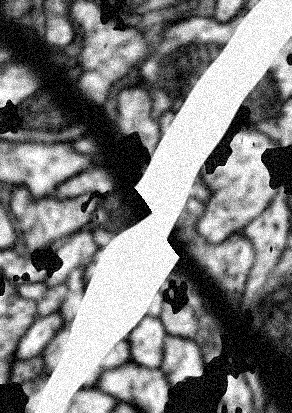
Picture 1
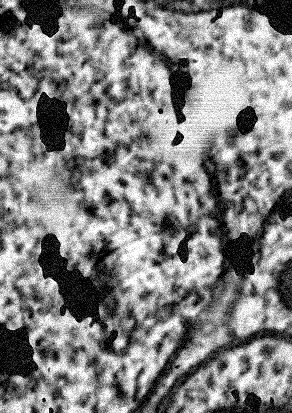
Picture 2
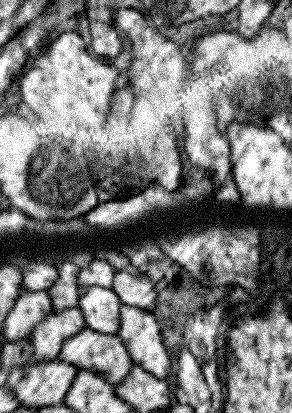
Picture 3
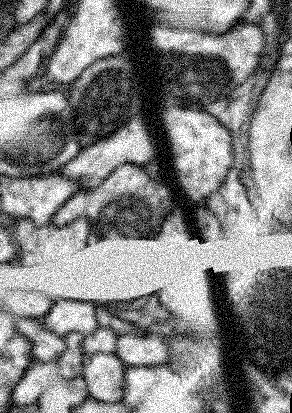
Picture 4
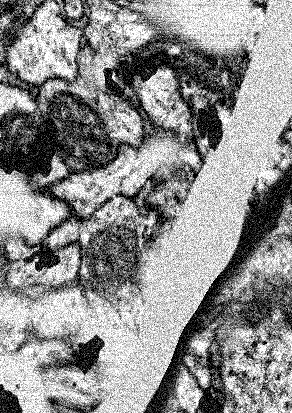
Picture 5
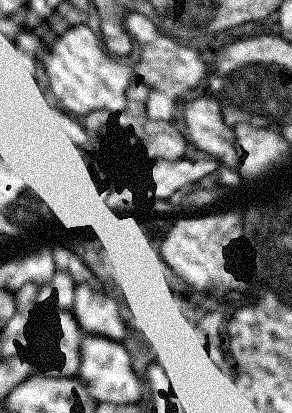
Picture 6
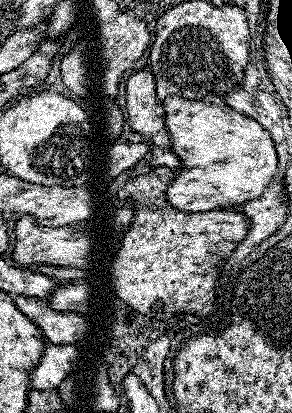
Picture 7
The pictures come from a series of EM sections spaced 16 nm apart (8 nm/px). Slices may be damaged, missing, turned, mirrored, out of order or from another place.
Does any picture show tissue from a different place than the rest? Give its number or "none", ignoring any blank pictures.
2

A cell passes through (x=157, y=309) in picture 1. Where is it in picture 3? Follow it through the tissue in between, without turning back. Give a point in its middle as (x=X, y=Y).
(x=99, y=274)

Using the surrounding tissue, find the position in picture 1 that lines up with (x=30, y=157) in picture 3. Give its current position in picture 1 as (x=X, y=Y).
(x=22, y=99)

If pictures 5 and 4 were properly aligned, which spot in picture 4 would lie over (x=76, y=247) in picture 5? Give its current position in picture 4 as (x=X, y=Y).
(x=83, y=221)

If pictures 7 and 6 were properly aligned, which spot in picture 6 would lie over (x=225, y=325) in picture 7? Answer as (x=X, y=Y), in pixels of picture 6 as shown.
(x=256, y=297)

